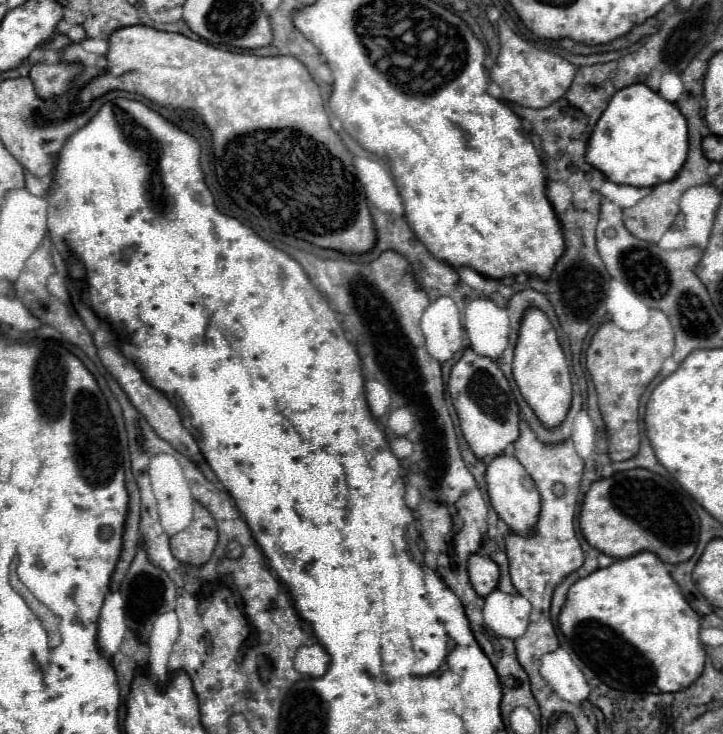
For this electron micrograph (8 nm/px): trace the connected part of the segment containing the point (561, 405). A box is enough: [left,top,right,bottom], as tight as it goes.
[512,306,572,428]

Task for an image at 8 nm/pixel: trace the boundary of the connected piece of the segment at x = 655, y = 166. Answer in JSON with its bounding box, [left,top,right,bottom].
[586,84,688,188]

